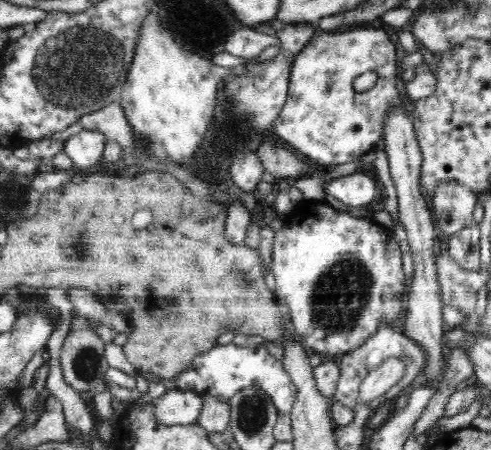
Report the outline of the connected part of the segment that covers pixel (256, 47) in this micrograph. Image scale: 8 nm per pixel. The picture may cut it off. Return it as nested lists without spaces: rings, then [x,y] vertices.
[[[242,27],[238,32],[229,36],[225,45],[225,52],[243,59],[254,59],[270,46],[281,47],[280,40],[276,35],[271,36],[253,30],[252,27]]]

